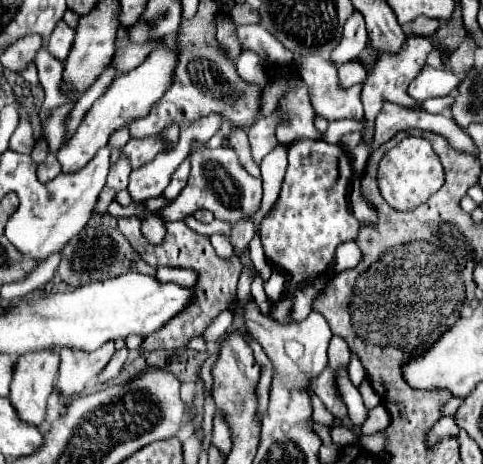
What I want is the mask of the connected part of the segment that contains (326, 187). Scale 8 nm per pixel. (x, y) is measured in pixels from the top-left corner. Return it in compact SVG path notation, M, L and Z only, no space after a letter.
M308 139L288 145L288 169L286 169L276 205L260 223L260 239L264 245L266 257L274 265L290 273L292 285L298 285L300 281L326 271L328 265L332 263L336 247L356 237L358 221L354 219L354 215L350 215L348 199L346 199L350 175L352 175L350 157L342 151L340 145L330 145L326 141L308 141Z

